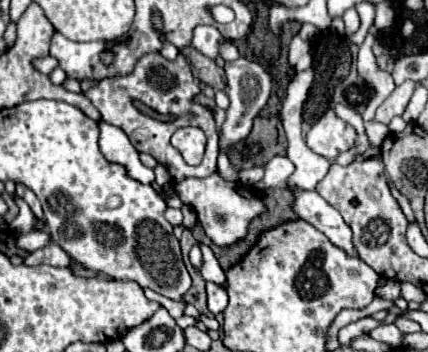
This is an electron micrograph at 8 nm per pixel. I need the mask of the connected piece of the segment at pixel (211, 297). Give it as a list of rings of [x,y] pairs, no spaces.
[[[206,283],[206,295],[208,295],[208,309],[210,309],[210,313],[218,315],[218,313],[222,313],[226,309],[228,293],[220,285]]]

